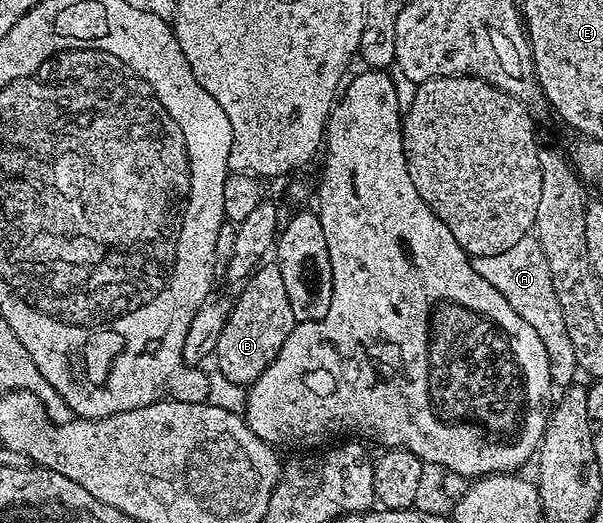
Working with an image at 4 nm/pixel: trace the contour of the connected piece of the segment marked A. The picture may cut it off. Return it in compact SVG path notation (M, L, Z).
M528 234L521 238L521 242L517 242L517 246L501 254L476 256L471 265L473 270L481 274L481 278L485 278L489 286L496 288L505 298L505 302L509 302L509 306L513 306L513 310L517 310L517 314L521 314L521 318L525 318L525 322L529 322L529 326L537 332L537 338L541 338L551 363L552 385L559 390L568 387L577 376L573 342L569 342L565 318L561 318L561 302L557 302L553 278L549 274L549 266L545 262L538 235Z

